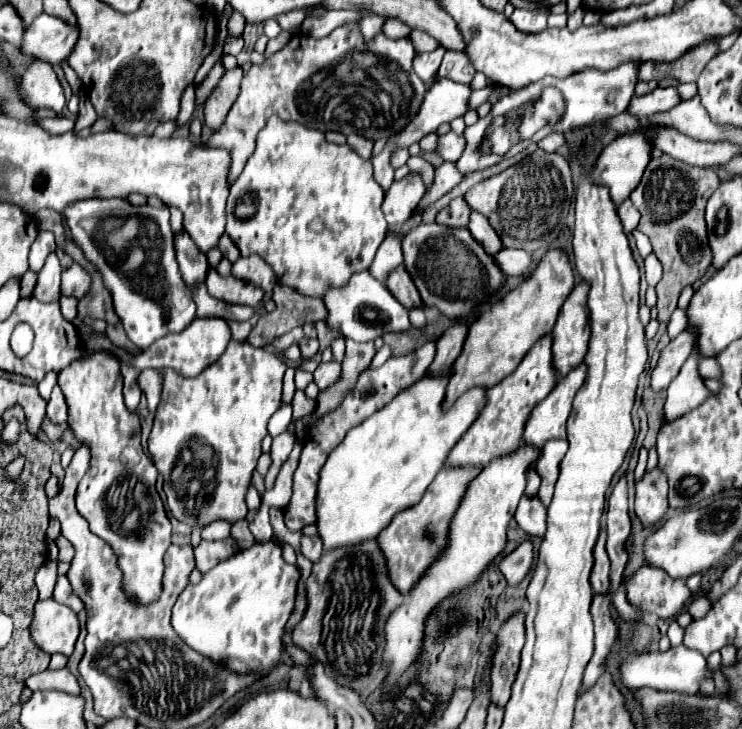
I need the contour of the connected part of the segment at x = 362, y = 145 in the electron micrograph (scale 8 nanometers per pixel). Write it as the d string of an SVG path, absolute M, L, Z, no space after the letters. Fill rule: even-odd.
M351 134L351 136L347 136L347 144L361 156L361 158L371 158L371 148L373 148L373 140L367 140L367 138L363 138L363 136L359 136L359 134Z

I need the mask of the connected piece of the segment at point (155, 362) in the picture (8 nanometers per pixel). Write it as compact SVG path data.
M195 318L189 328L185 328L179 334L169 334L163 336L161 340L153 342L147 350L139 352L137 356L131 356L123 350L121 356L125 356L125 360L133 360L133 364L137 364L137 368L171 368L181 376L197 376L199 372L203 372L209 364L213 364L213 360L217 360L217 356L221 356L221 352L225 352L227 344L231 340L231 330L227 326L225 320L217 320L217 318Z

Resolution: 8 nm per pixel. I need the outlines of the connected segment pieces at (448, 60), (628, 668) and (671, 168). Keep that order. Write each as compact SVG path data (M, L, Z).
M447 52L437 76L439 78L449 78L453 82L461 82L461 84L469 84L475 76L475 66L471 64L471 60L465 54L457 54L457 52Z
M685 646L669 648L667 652L659 650L649 650L639 656L625 656L619 662L619 676L625 688L629 690L639 690L639 688L655 688L655 690L671 690L679 694L697 694L699 684L705 676L713 676L711 670L705 664L705 658L699 652L693 652Z
M669 156L659 160L659 164L661 164L659 170L663 170L659 186L653 188L647 184L647 170L645 170L641 184L631 192L631 202L641 214L637 230L649 236L653 254L659 258L663 266L663 280L657 284L657 298L659 298L657 312L659 312L659 322L669 322L669 316L677 308L677 298L681 290L701 280L707 268L711 266L713 256L705 226L705 204L721 182L715 170L703 170L695 166L693 168L689 166L689 176L687 176L687 172L681 170L681 162Z

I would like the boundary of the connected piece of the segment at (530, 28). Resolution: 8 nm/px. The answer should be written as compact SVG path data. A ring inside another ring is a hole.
M515 10L509 20L517 30L525 34L535 34L535 32L541 32L541 28L547 28L547 16L531 10Z

